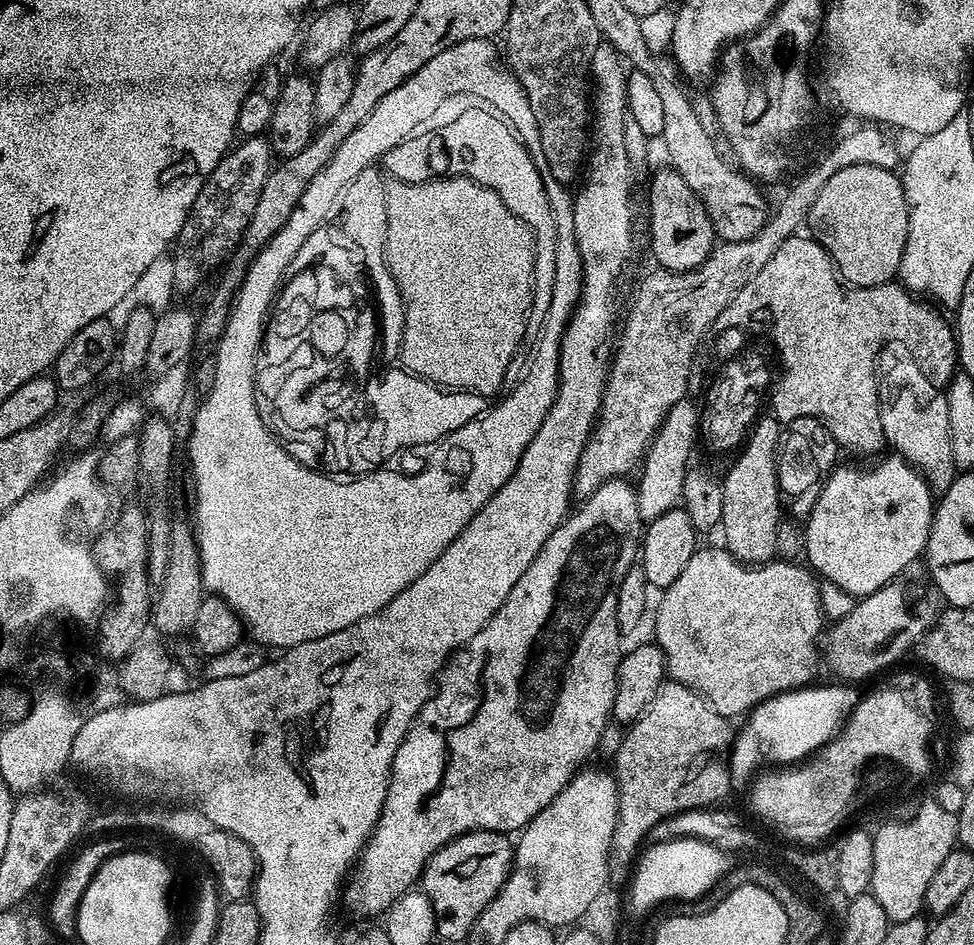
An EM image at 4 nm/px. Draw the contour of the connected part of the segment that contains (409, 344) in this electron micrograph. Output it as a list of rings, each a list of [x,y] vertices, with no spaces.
[[[395,178],[384,180],[384,197],[386,198],[386,242],[384,243],[384,258],[388,264],[389,272],[394,278],[394,282],[400,291],[401,301],[404,303],[404,333],[398,342],[398,360],[405,372],[410,372],[415,376],[420,376],[436,387],[453,392],[469,394],[473,392],[476,396],[492,396],[504,384],[504,375],[508,372],[508,367],[512,364],[512,359],[516,356],[516,351],[520,348],[520,343],[526,340],[528,330],[528,312],[532,308],[532,279],[534,278],[534,258],[536,257],[536,239],[532,237],[532,229],[527,224],[523,224],[511,210],[504,205],[502,198],[493,188],[482,186],[476,180],[467,178],[437,178],[428,180],[421,184],[411,184],[406,181],[400,181]]]

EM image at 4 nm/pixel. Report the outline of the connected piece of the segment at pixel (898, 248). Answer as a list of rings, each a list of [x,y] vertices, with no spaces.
[[[859,164],[838,170],[838,174],[834,174],[826,186],[822,186],[818,198],[814,198],[814,206],[808,212],[806,224],[812,227],[811,235],[828,252],[845,284],[854,288],[873,288],[897,279],[908,245],[908,199],[901,177],[893,169]]]

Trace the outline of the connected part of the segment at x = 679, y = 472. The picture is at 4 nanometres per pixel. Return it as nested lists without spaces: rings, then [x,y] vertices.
[[[691,398],[679,400],[666,414],[662,426],[652,439],[651,446],[644,453],[642,467],[639,469],[638,510],[645,521],[650,522],[681,503],[684,494],[684,479],[690,467],[688,459],[692,456],[692,447],[701,435],[701,409]]]

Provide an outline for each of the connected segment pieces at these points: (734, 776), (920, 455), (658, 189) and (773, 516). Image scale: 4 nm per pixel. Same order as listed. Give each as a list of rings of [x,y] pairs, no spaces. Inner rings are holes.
[[[835,683],[830,686],[812,684],[780,692],[756,705],[743,721],[744,726],[733,737],[729,752],[732,784],[739,785],[740,780],[751,781],[759,769],[765,766],[799,763],[823,748],[843,727],[846,717],[856,708],[860,697],[853,685]]]
[[[921,386],[913,394],[899,397],[885,409],[884,439],[893,444],[895,451],[903,456],[928,482],[933,493],[939,494],[950,485],[958,475],[958,465],[954,458],[954,446],[950,438],[950,410],[948,397],[939,387],[926,390]]]
[[[671,166],[658,169],[652,176],[652,185],[648,188],[648,232],[652,235],[652,256],[665,272],[689,272],[702,266],[702,262],[706,262],[706,258],[718,244],[718,237],[712,219],[708,217],[708,211]]]
[[[764,414],[752,424],[750,435],[746,443],[739,449],[736,461],[732,469],[722,476],[722,518],[720,528],[724,532],[723,547],[733,558],[742,564],[749,566],[763,566],[776,556],[776,543],[778,542],[778,526],[782,519],[782,493],[780,491],[780,480],[776,476],[778,463],[778,445],[782,439],[782,424],[775,416]]]

